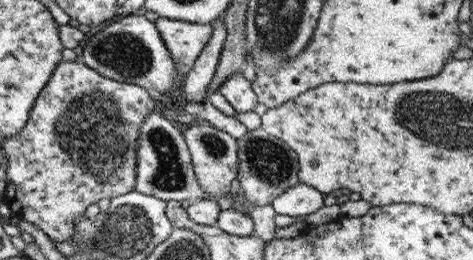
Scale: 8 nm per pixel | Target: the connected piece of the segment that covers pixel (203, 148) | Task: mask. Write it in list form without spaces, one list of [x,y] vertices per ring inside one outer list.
[[[194,125],[182,128],[182,135],[187,143],[188,151],[193,161],[193,171],[197,181],[208,194],[207,200],[220,200],[231,189],[231,182],[237,178],[239,166],[239,145],[237,139],[228,132],[223,132],[214,126]]]

